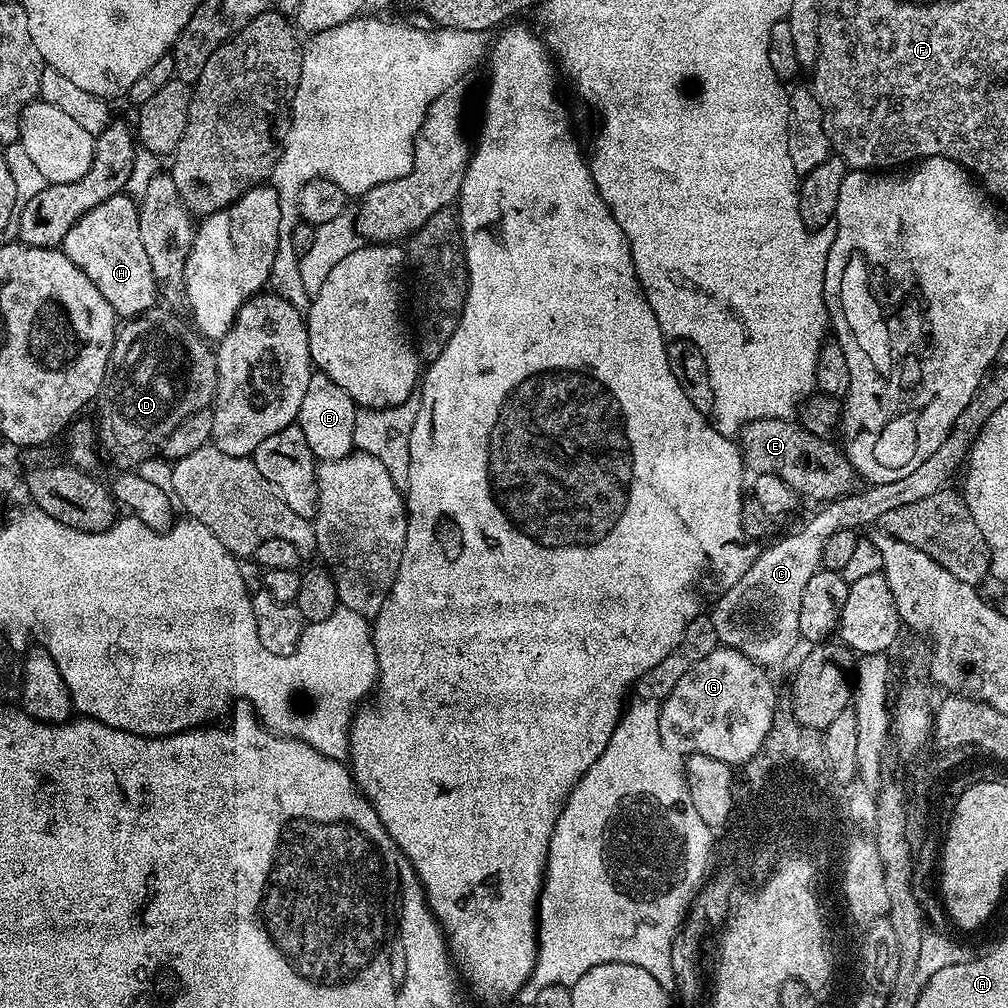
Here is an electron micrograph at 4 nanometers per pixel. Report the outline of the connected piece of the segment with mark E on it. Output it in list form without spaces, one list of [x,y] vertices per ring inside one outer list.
[[[770,417],[764,420],[750,421],[740,429],[738,435],[740,454],[744,458],[745,465],[751,471],[753,468],[753,473],[778,474],[778,478],[782,478],[782,482],[786,482],[786,486],[790,486],[793,492],[801,497],[809,496],[812,500],[820,500],[819,502],[837,500],[857,491],[858,488],[856,468],[844,457],[843,451],[835,443],[833,443],[834,445],[832,443],[831,439],[810,434],[810,430],[806,430],[803,424],[792,418]]]

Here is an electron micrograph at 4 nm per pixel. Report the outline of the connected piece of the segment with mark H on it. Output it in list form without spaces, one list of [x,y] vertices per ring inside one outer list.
[[[128,194],[106,198],[94,210],[82,214],[70,226],[70,234],[66,234],[62,250],[94,286],[98,286],[98,294],[110,302],[117,317],[135,318],[151,308],[157,307],[158,289],[154,270],[150,270],[150,258],[146,258],[146,250],[142,247],[142,238],[138,234],[137,201]]]

